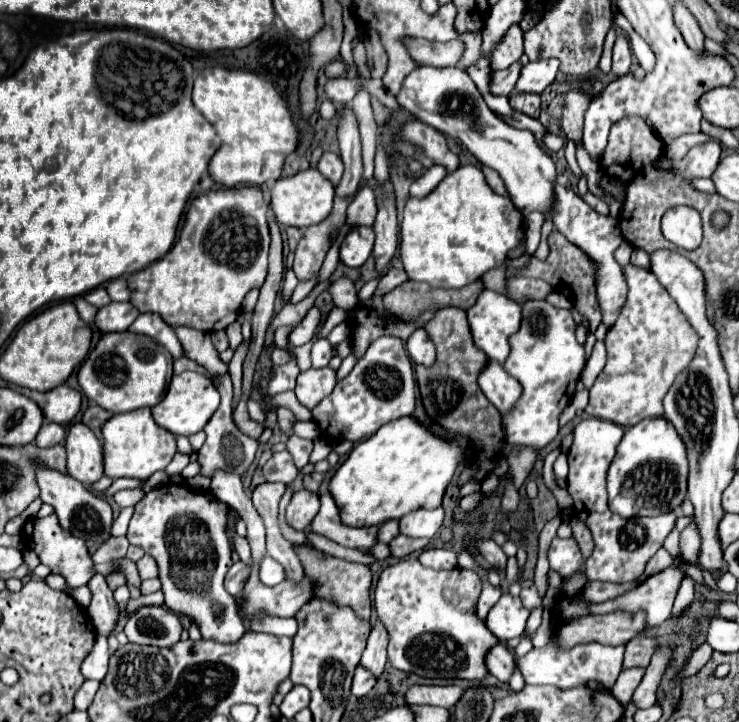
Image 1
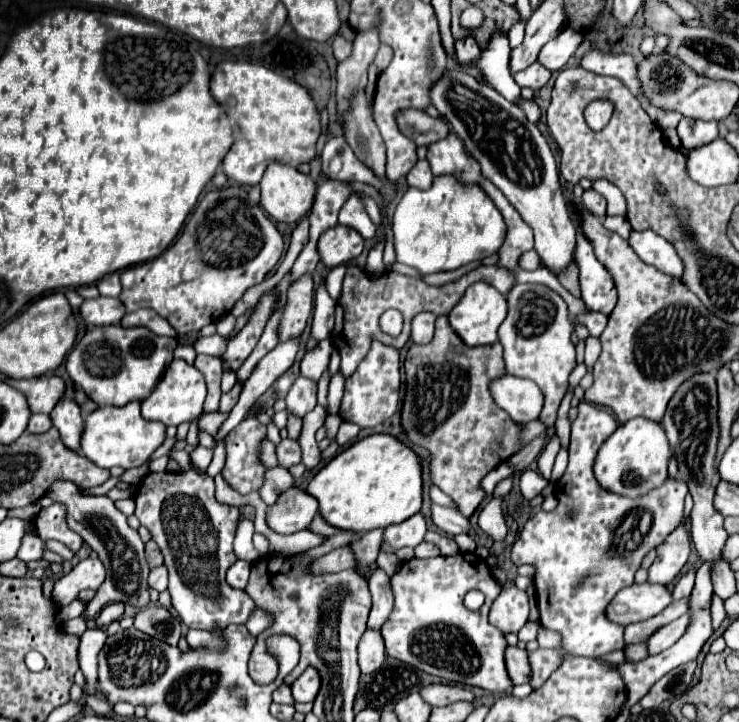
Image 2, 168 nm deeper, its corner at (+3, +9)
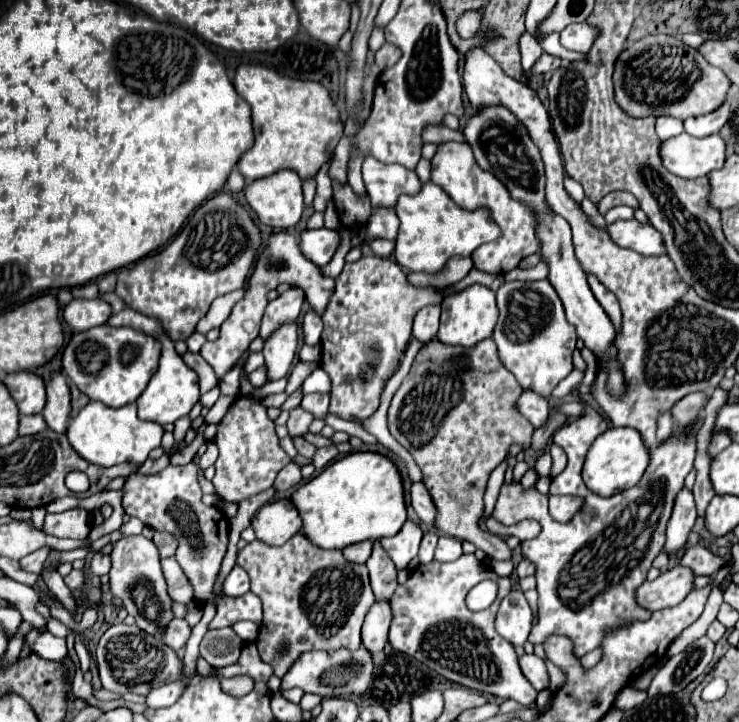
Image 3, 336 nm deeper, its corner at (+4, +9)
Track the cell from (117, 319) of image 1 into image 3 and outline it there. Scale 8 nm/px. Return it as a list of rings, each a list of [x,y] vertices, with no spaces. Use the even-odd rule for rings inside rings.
[[[74,299],[64,307],[64,319],[74,333],[104,325],[112,315],[112,305],[104,299]]]

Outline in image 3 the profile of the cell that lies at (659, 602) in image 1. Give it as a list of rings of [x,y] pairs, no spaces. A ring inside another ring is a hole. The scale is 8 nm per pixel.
[[[682,489],[676,497],[672,517],[668,521],[668,531],[666,531],[666,545],[664,553],[666,555],[676,555],[688,545],[688,535],[698,519],[694,497],[688,489]]]

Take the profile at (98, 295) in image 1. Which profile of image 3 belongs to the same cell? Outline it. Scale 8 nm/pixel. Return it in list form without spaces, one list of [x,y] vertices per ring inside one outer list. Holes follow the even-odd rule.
[[[92,281],[92,283],[86,283],[84,287],[74,287],[74,289],[70,289],[70,291],[72,291],[74,297],[82,297],[82,299],[96,299],[96,297],[100,297],[98,287],[96,287],[94,281]]]

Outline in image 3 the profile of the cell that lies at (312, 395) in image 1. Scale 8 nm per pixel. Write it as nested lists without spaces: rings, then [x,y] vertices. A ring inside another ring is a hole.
[[[302,407],[290,409],[290,419],[288,419],[290,437],[298,437],[298,435],[306,433],[310,423],[312,423],[312,419],[314,419],[314,415],[310,415],[310,411],[304,411]]]

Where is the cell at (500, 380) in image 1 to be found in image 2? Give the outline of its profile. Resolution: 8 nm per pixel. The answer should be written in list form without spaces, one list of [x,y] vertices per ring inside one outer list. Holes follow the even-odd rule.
[[[503,375],[491,383],[495,403],[511,415],[517,423],[529,423],[539,419],[543,407],[543,395],[539,387],[529,379]]]

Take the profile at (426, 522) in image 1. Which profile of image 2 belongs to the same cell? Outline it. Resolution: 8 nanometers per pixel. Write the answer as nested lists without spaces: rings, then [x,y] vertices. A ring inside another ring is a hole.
[[[421,513],[409,517],[405,523],[387,527],[383,531],[383,543],[381,551],[383,553],[395,553],[401,547],[417,547],[427,533],[425,517]]]

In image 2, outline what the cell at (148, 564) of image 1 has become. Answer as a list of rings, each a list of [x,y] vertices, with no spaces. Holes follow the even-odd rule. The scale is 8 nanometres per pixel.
[[[149,541],[149,543],[147,543],[147,559],[149,559],[149,565],[151,565],[151,567],[163,565],[161,549],[159,549],[159,547],[157,547],[157,543],[153,543],[153,541]]]

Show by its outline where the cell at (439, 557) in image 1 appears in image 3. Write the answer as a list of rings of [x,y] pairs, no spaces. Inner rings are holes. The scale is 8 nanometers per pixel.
[[[428,531],[420,543],[420,551],[418,551],[418,559],[420,563],[428,563],[434,559],[434,549],[438,543],[438,533],[436,531]]]

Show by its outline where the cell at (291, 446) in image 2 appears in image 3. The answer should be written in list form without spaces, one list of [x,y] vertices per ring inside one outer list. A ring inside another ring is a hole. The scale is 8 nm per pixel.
[[[294,437],[292,441],[294,441],[294,447],[296,447],[298,455],[302,455],[302,457],[306,457],[306,459],[312,459],[312,455],[314,455],[314,445],[310,445],[308,441],[304,441],[302,437]]]

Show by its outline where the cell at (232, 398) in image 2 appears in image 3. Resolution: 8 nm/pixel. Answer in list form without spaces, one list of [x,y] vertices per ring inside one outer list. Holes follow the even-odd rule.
[[[204,423],[204,425],[196,431],[196,439],[194,439],[190,445],[186,446],[181,451],[175,452],[170,457],[170,464],[174,466],[183,466],[192,461],[200,445],[204,443],[204,431],[206,431],[206,427],[208,427],[208,423]]]

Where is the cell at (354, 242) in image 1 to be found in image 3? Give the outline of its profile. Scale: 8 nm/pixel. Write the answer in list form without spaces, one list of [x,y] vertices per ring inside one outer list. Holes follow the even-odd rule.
[[[326,227],[316,231],[304,231],[300,237],[300,251],[304,251],[304,257],[308,257],[318,267],[324,267],[332,261],[338,245],[340,233]]]

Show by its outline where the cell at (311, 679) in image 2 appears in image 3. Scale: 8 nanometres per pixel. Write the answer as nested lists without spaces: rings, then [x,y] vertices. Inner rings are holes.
[[[360,647],[358,651],[310,651],[300,655],[300,659],[292,665],[288,675],[282,679],[282,689],[298,687],[304,693],[316,693],[316,695],[360,695],[368,687],[368,679],[372,679],[372,655]]]

